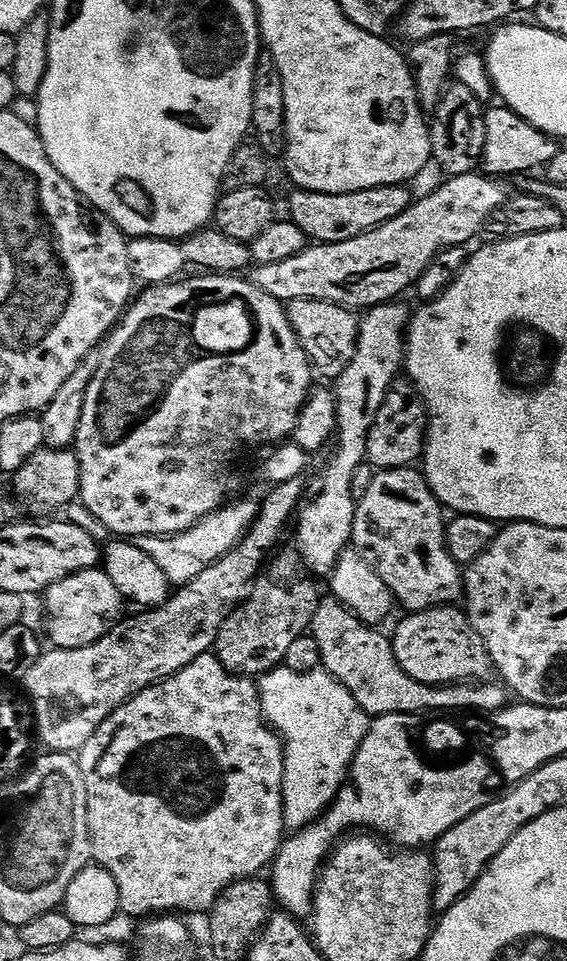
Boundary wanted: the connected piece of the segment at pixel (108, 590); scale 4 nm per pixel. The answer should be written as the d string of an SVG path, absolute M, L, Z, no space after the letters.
M99 567L75 572L46 593L48 599L48 640L53 649L78 650L98 642L121 619L126 601L114 582Z

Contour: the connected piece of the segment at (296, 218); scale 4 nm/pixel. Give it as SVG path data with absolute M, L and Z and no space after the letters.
M394 184L391 188L371 188L370 190L358 190L350 194L318 194L317 192L293 191L293 196L288 200L288 212L290 222L298 226L298 230L309 241L317 244L337 244L338 242L350 242L350 238L358 238L394 218L398 218L414 202L411 187Z

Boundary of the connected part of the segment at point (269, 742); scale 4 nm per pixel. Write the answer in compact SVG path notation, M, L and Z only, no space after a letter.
M214 654L207 656L199 656L194 658L194 662L190 662L190 666L186 666L180 672L166 680L154 684L150 688L144 688L131 700L127 700L117 712L110 718L106 718L106 722L102 722L102 726L98 726L98 730L94 734L94 738L90 738L90 742L86 742L86 746L80 749L78 753L78 763L80 776L84 779L86 786L86 802L88 803L88 825L90 826L90 834L92 835L92 858L99 867L107 870L114 878L114 882L118 882L118 898L120 899L120 912L128 916L144 916L151 917L153 914L185 914L184 912L204 912L211 913L212 908L216 905L216 901L220 899L220 895L227 890L234 882L239 880L250 880L261 875L260 872L269 867L272 861L276 859L276 853L280 851L281 844L286 839L286 825L284 822L284 799L282 798L282 778L284 777L284 746L279 736L272 731L271 727L266 723L264 711L260 708L260 694L257 685L251 679L233 676L231 672L226 671L222 666L222 662Z

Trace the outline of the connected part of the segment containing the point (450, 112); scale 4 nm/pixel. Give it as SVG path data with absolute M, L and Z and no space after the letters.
M453 83L441 95L440 105L430 120L432 133L432 160L445 177L471 176L481 167L486 150L485 105L466 86Z

